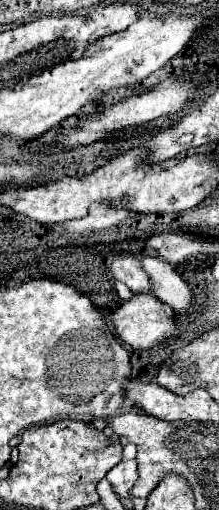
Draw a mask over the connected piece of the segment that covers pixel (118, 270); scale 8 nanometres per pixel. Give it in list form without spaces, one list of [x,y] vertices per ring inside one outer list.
[[[115,253],[111,257],[109,263],[109,271],[115,279],[123,281],[129,289],[133,289],[133,293],[141,293],[141,291],[151,291],[149,289],[149,277],[141,267],[141,261],[131,255],[131,253]]]

